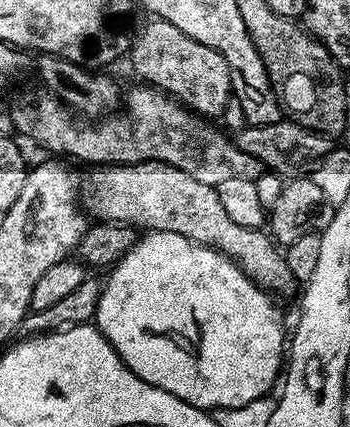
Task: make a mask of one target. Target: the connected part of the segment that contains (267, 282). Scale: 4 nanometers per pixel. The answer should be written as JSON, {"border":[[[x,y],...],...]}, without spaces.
{"border":[[[139,161],[137,164],[107,164],[92,169],[89,176],[89,197],[84,197],[83,208],[94,221],[111,224],[128,224],[134,230],[154,228],[157,234],[182,236],[196,244],[205,244],[222,252],[227,260],[234,260],[237,265],[257,284],[258,288],[265,289],[274,297],[289,296],[298,291],[299,282],[287,267],[285,253],[275,243],[268,231],[259,228],[238,226],[219,203],[219,194],[216,187],[199,182],[191,178],[183,170],[176,169],[163,161]]]}

